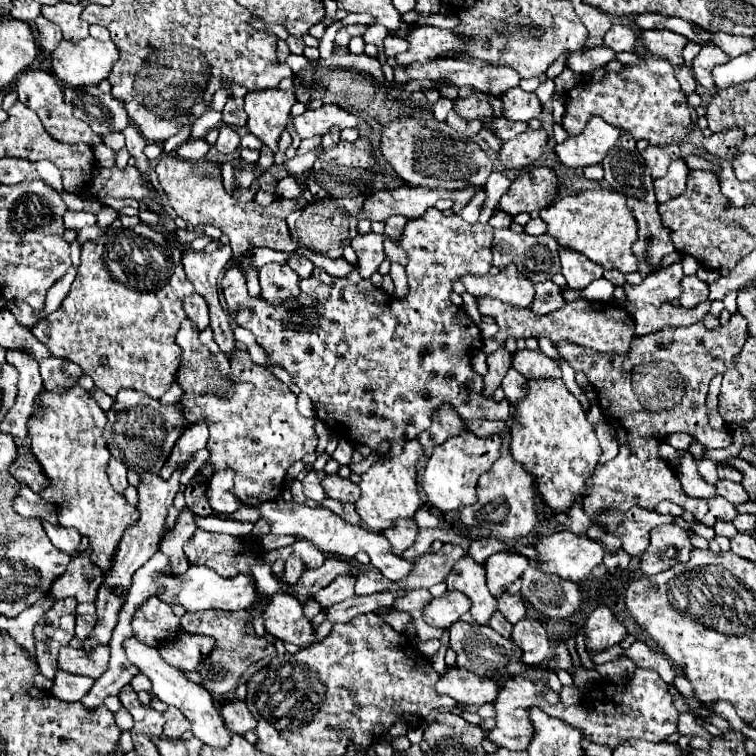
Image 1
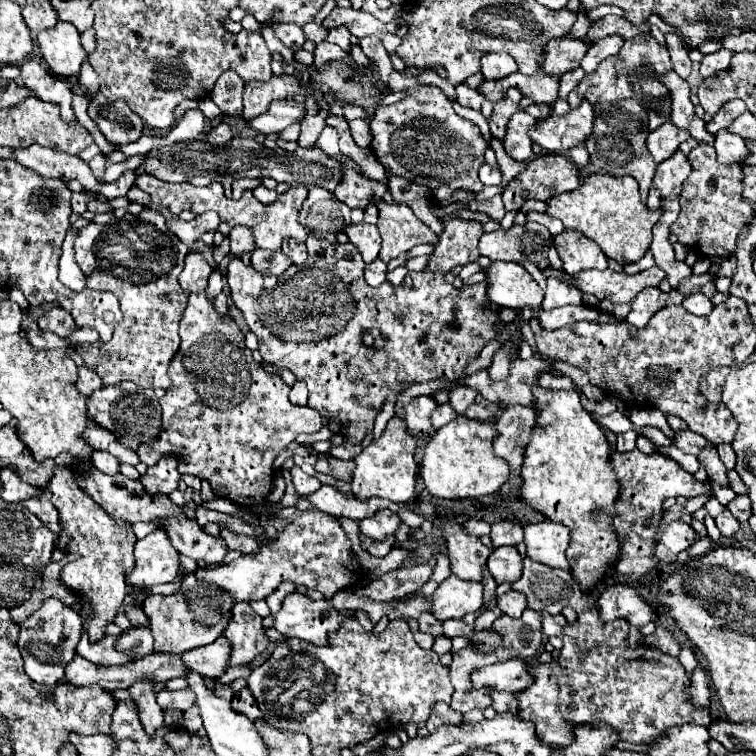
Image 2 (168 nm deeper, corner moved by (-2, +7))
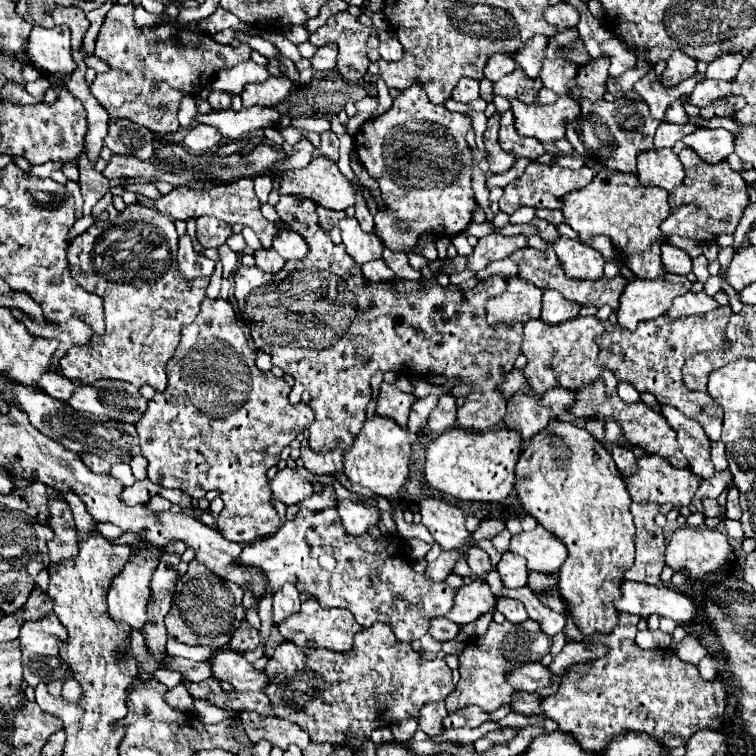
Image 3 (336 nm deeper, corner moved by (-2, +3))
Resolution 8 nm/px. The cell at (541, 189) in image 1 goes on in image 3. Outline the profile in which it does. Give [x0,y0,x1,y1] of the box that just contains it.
[499,162,595,214]

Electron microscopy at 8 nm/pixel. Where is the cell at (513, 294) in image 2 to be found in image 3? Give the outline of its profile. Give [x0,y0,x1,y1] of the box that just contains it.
[485,278,543,326]

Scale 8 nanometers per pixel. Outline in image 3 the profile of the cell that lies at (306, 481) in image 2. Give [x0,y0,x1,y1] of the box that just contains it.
[269,468,313,506]

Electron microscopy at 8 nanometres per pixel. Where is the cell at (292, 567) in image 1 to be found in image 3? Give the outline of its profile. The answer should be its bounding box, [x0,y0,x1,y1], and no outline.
[239,508,455,642]

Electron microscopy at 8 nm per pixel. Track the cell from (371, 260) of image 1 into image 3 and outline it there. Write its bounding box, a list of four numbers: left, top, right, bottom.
[339,218,383,264]

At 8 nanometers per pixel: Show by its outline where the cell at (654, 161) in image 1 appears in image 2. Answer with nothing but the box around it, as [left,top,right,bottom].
[647,120,689,164]

